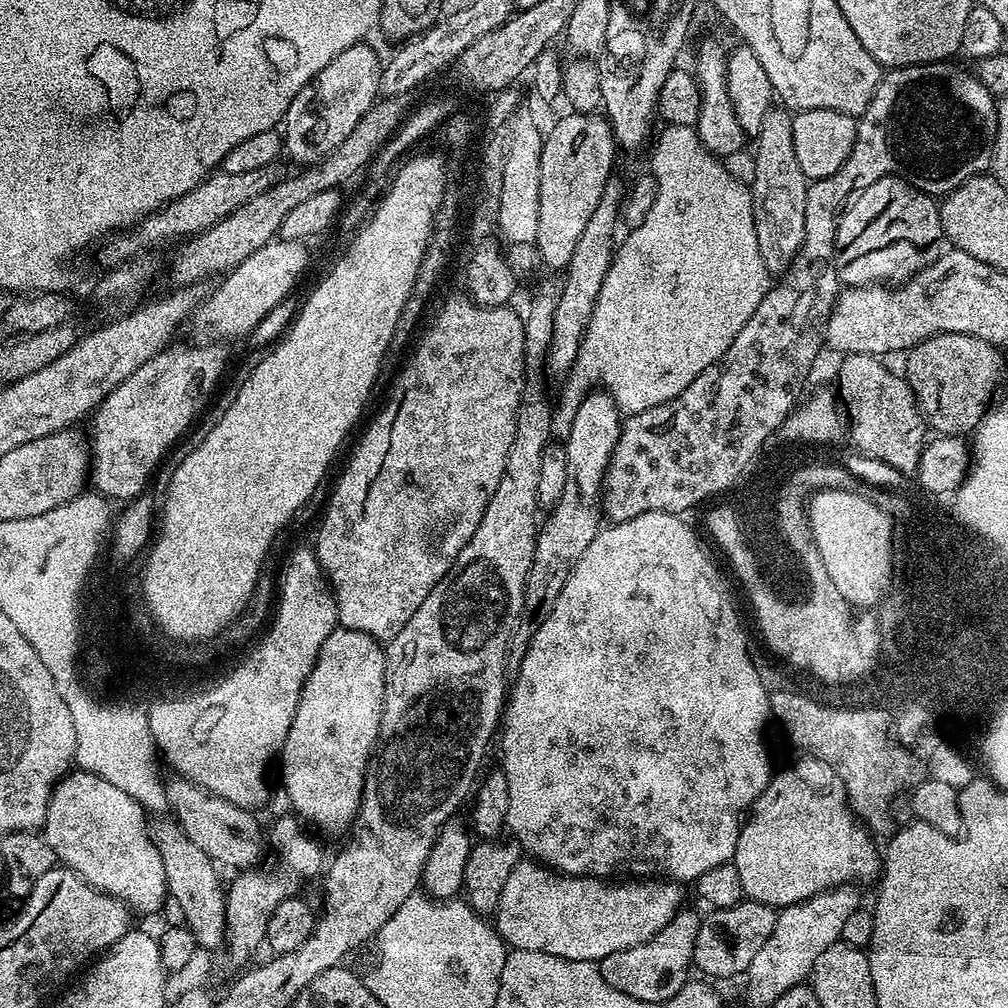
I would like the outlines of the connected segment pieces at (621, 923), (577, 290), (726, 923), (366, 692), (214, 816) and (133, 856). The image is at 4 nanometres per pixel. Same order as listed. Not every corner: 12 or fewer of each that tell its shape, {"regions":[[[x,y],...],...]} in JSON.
{"regions":[[[521,862],[494,927],[512,950],[599,962],[681,911],[667,878]],[[609,179],[563,269],[546,361],[567,377],[618,240]],[[745,898],[701,919],[692,962],[743,977],[777,909]],[[337,626],[278,757],[292,812],[343,837],[374,755],[384,648]],[[183,778],[177,824],[217,865],[252,870],[266,848],[253,813]],[[98,774],[52,789],[57,861],[133,913],[159,913],[166,866],[144,807]]]}

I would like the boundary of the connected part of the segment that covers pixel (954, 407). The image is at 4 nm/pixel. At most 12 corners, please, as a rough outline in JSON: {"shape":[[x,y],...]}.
{"shape":[[947,332],[902,372],[933,433],[975,432],[1004,356]]}

